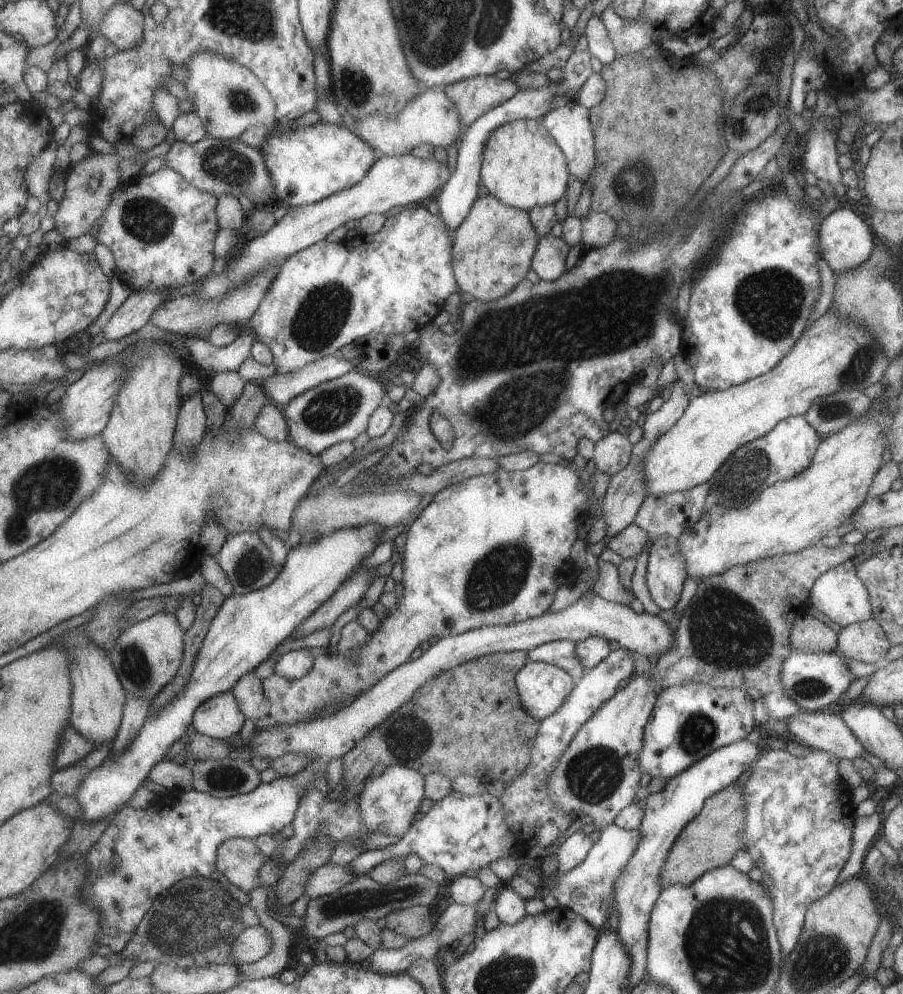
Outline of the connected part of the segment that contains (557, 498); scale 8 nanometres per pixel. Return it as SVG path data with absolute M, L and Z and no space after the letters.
M537 461L534 466L523 471L505 471L497 469L495 472L487 475L478 475L472 478L467 478L462 482L447 486L440 492L437 492L431 502L421 511L421 514L411 522L407 528L407 538L405 540L405 551L401 563L403 566L403 577L401 584L404 587L402 597L395 603L394 607L389 610L388 614L379 622L379 626L369 634L367 642L361 646L361 650L357 654L353 654L351 658L345 658L339 653L321 654L315 656L311 670L303 678L295 680L287 680L283 676L279 677L275 673L261 680L261 688L263 696L270 703L268 716L272 717L276 723L291 725L301 720L309 721L309 716L313 719L313 714L317 716L317 712L325 706L333 706L337 700L345 702L347 698L351 700L351 696L359 697L364 694L369 688L377 684L385 674L391 672L401 664L410 661L409 655L419 642L428 641L431 636L436 636L437 639L451 636L451 634L462 634L467 630L474 630L482 625L507 625L515 622L522 622L529 618L534 618L549 610L554 599L554 592L557 588L565 583L570 582L571 571L575 568L574 564L569 561L568 555L571 545L577 540L577 528L589 516L587 507L587 496L585 496L585 484L579 478L579 474L571 467L565 467L557 464L544 464Z

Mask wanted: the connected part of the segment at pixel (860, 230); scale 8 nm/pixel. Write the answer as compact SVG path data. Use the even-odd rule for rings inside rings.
M840 207L833 210L829 216L821 220L817 228L821 258L833 272L843 272L843 270L859 266L861 262L867 260L867 256L875 248L876 239L871 228L867 226L863 218L851 212L849 208Z

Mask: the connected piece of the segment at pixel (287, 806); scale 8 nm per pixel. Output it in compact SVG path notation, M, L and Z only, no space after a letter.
M312 760L293 776L276 776L269 783L260 783L252 792L225 799L214 798L194 789L176 789L159 795L145 809L133 809L129 803L121 807L105 826L99 840L85 852L87 872L83 876L83 884L79 886L79 902L99 914L98 946L108 946L112 952L119 953L127 945L153 900L163 890L185 878L215 878L216 850L225 840L274 836L291 823L299 798L305 794L305 790L311 789L311 780L319 772L326 772L326 760Z

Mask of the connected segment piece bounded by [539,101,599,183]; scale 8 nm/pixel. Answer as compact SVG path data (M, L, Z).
M570 101L559 108L553 108L543 117L539 118L539 123L557 144L561 153L566 158L566 164L570 177L586 183L589 172L595 166L595 158L599 155L593 144L593 134L588 120L588 110L579 105L577 101Z

